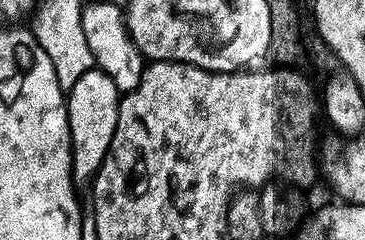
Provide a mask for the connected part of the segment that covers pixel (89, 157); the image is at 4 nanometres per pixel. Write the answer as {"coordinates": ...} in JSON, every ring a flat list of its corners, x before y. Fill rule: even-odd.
{"coordinates":[[97,66,88,69,76,81,76,86,72,86,68,90,66,109,68,110,70,153,72,154,75,185,89,185,100,170,100,166,112,146,112,134,116,134,119,99,120,93,115,83,112,82,112,78]]}

